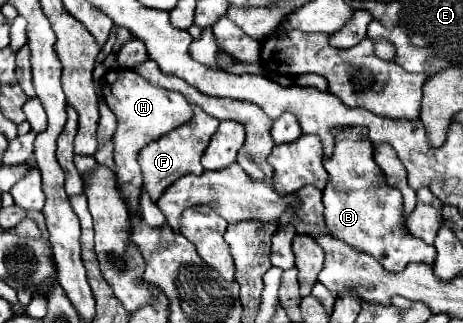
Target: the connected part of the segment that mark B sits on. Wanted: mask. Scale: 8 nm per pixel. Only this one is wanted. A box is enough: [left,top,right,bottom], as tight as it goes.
[324,130,436,270]

